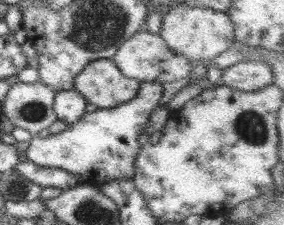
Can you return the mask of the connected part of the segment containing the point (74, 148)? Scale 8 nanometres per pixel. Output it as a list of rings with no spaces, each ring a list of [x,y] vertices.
[[[141,82],[138,93],[125,104],[108,109],[86,112],[82,118],[67,125],[60,134],[40,138],[33,136],[25,160],[39,166],[58,168],[80,176],[87,184],[98,186],[99,183],[115,179],[131,179],[135,170],[135,159],[141,150],[139,136],[145,132],[151,112],[159,106],[163,86],[157,82]]]

